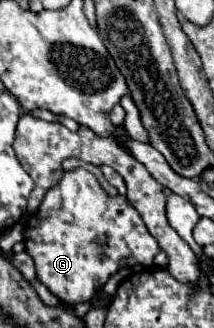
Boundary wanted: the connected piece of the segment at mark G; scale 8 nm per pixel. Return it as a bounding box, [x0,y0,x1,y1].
[24,169,160,303]

